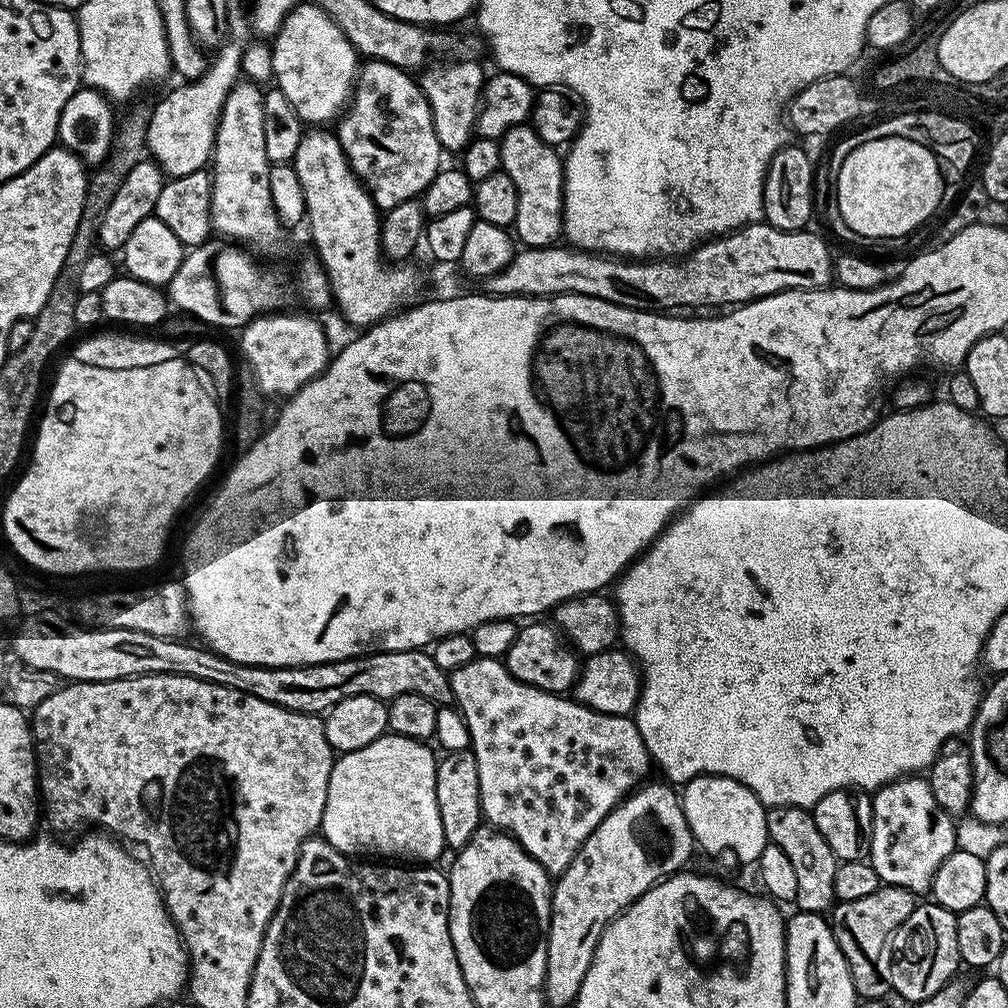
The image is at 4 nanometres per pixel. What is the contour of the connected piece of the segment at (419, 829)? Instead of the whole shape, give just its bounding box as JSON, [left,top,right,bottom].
[319,734,445,866]

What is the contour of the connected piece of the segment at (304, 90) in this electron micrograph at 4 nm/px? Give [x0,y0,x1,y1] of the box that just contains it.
[271,2,358,126]

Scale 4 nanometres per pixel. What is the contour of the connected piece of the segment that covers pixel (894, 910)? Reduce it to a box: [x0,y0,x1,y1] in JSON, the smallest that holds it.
[831,884,917,1000]

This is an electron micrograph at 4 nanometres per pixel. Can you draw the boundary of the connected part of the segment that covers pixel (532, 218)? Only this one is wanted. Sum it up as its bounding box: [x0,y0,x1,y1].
[498,122,564,248]

